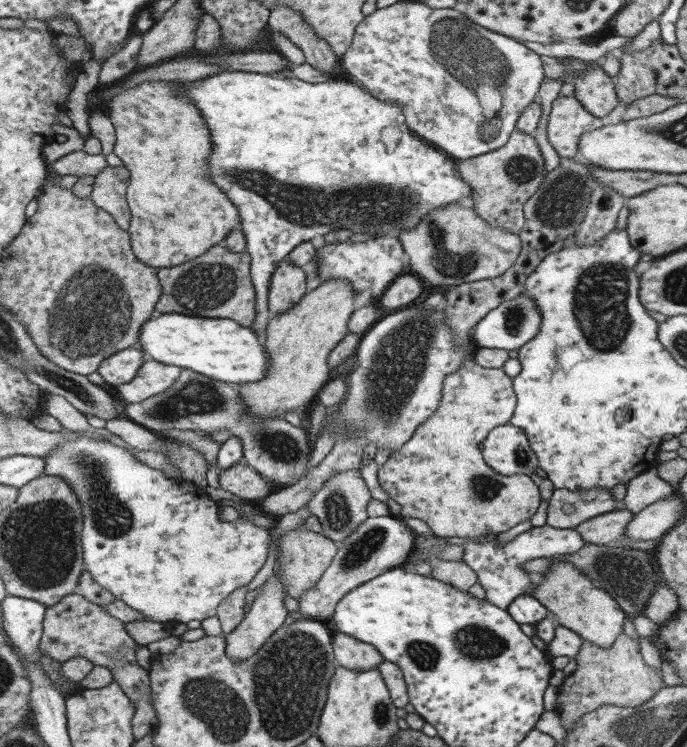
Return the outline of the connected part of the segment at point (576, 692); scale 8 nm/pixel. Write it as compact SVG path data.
M623 632L607 648L599 648L583 640L574 660L575 670L564 677L556 692L554 712L558 713L563 729L571 729L581 715L604 704L638 707L662 688L660 674L645 664L641 657L638 640Z

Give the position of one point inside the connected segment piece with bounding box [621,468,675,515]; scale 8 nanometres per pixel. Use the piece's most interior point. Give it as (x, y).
(646, 488)

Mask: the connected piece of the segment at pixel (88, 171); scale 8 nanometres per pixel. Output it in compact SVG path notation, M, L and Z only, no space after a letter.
M79 150L65 154L65 156L61 156L53 162L48 161L47 165L50 170L59 175L95 176L97 172L101 172L107 166L107 162L103 157L102 153L90 155Z

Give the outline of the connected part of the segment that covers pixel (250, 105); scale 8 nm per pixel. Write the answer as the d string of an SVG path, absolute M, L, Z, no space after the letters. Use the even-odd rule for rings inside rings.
M223 71L209 75L187 84L185 96L191 98L195 108L201 112L203 122L209 128L211 136L211 158L207 160L211 184L215 184L237 209L239 217L238 228L245 238L245 249L250 259L251 283L255 291L255 319L248 326L257 337L257 340L265 340L265 327L267 322L267 295L271 273L275 271L275 265L287 257L287 254L301 244L309 240L323 240L323 236L332 230L339 228L350 230L352 233L375 233L378 237L397 237L402 230L412 229L420 221L423 215L436 208L449 203L455 203L458 198L470 197L470 188L460 177L453 175L453 159L445 157L445 154L429 146L421 138L417 137L404 123L401 108L391 102L379 102L371 98L365 88L349 77L338 80L320 81L309 84L305 80L297 80L295 77L279 77L273 74L259 74L258 72Z

